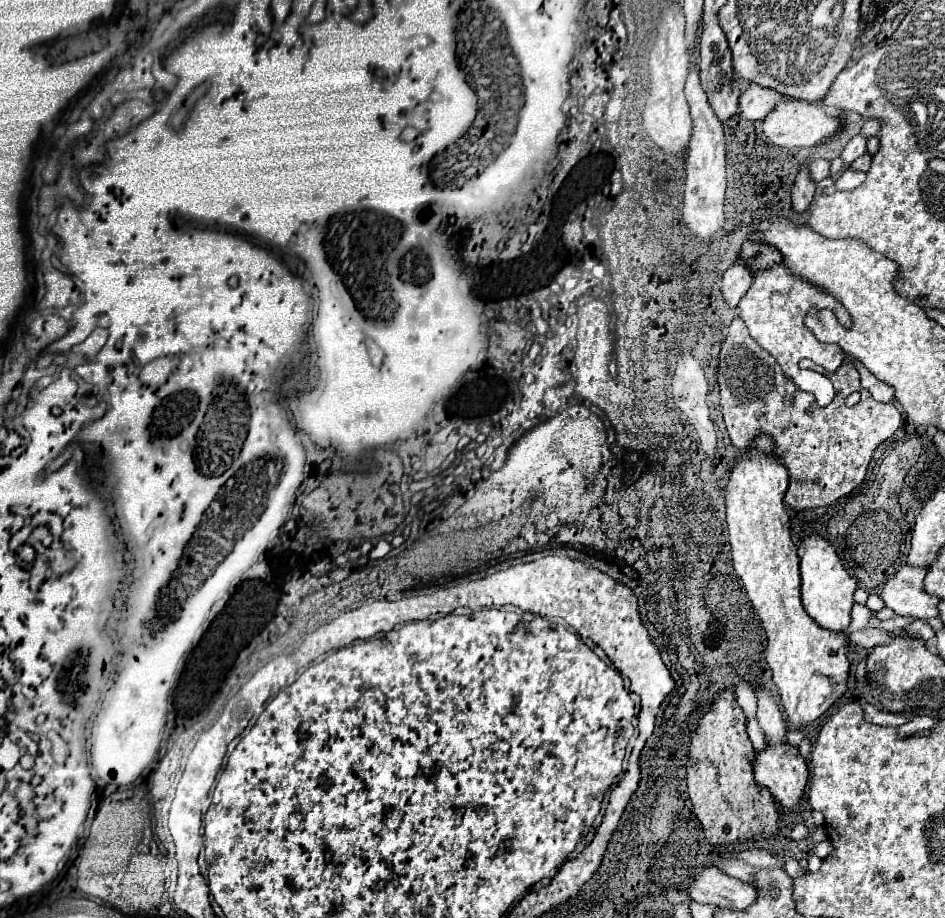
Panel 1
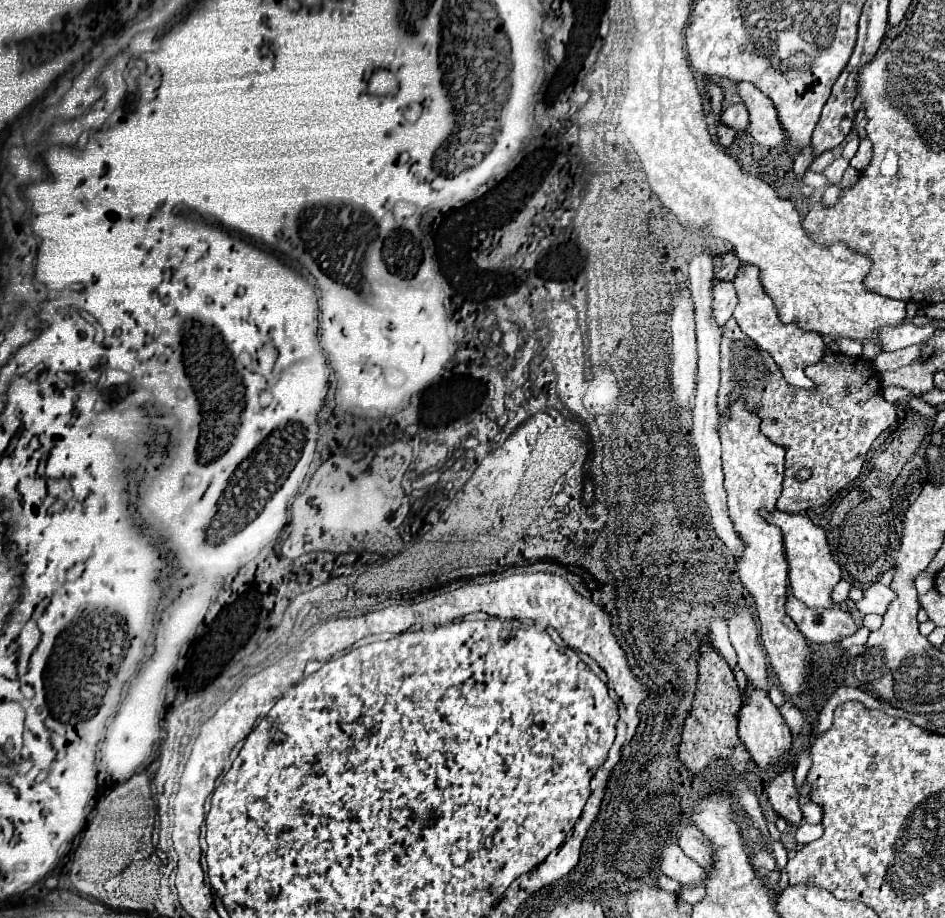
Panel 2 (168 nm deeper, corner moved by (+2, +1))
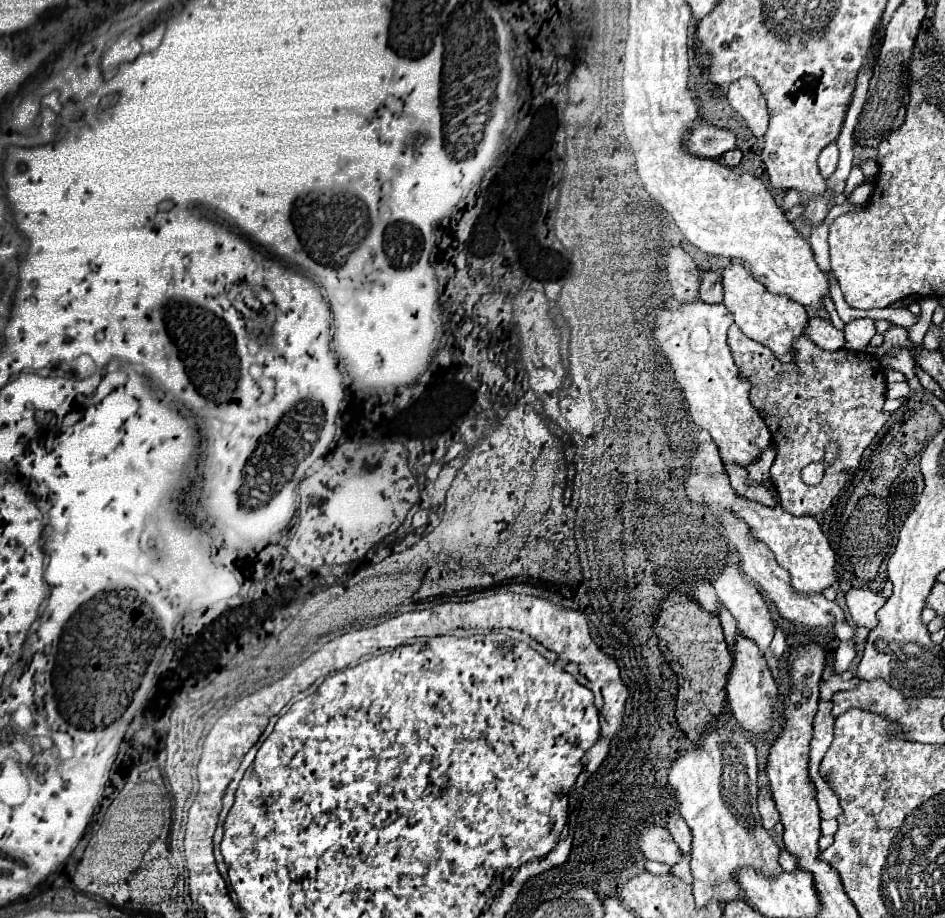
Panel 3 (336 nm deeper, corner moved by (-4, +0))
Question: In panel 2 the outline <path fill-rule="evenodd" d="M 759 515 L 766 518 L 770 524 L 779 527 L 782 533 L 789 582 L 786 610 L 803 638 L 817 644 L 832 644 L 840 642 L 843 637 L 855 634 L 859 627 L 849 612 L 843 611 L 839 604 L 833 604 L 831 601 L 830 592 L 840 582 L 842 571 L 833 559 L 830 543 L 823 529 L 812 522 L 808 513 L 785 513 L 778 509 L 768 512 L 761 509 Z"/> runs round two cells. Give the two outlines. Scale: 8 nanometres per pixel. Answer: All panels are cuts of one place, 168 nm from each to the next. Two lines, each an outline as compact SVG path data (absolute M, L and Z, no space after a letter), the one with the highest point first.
M761 509L759 515L766 518L770 524L779 527L782 533L787 559L787 579L796 599L811 608L828 608L833 605L830 592L840 582L842 571L833 559L829 548L830 543L823 529L812 522L808 513L785 513L778 509L768 512L766 509Z
M790 587L787 588L786 610L790 618L793 618L795 627L798 627L803 638L807 639L808 642L817 644L840 642L840 639L843 639L843 637L855 634L859 628L849 612L843 611L839 604L833 604L828 608L807 607L805 603L796 599L796 596L793 595L793 591Z

